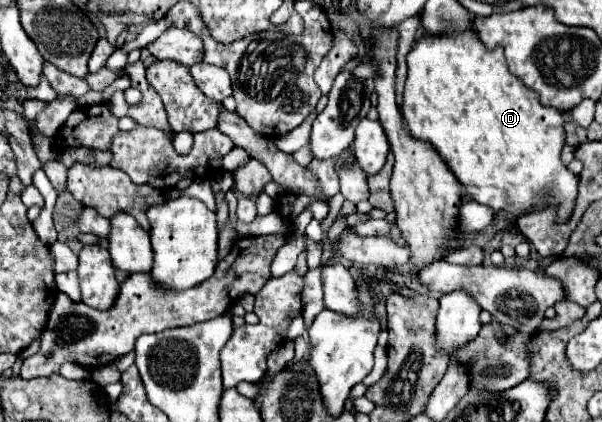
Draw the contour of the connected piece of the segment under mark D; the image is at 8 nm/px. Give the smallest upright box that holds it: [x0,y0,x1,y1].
[403,32,579,222]

